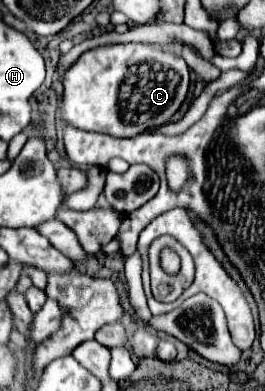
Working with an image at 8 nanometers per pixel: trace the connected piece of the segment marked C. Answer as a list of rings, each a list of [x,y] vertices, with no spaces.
[[[110,44],[84,52],[64,74],[62,120],[80,130],[132,138],[172,120],[190,84],[184,58],[150,44]]]

